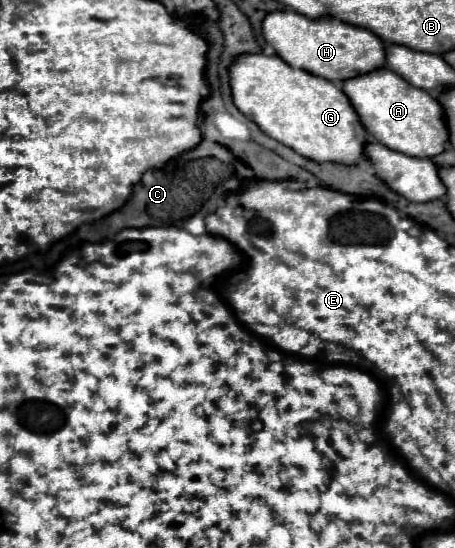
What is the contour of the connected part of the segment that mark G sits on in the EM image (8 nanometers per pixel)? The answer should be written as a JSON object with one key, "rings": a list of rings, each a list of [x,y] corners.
{"rings":[[[262,52],[236,56],[228,68],[228,80],[230,80],[230,92],[232,92],[234,106],[244,116],[248,116],[252,122],[256,122],[266,136],[282,142],[284,146],[292,148],[304,158],[310,158],[316,162],[354,164],[362,160],[362,144],[366,144],[366,132],[350,100],[346,98],[346,94],[342,92],[338,84],[324,80],[320,76],[314,76],[306,70],[290,68],[290,64],[286,64],[280,56],[266,56]]]}

